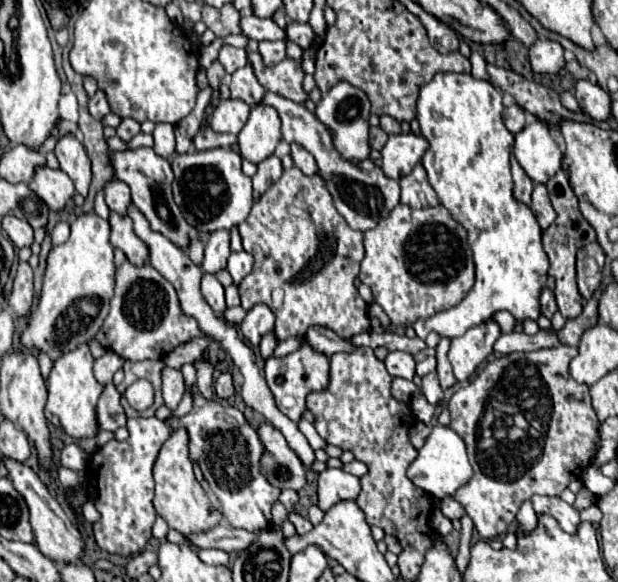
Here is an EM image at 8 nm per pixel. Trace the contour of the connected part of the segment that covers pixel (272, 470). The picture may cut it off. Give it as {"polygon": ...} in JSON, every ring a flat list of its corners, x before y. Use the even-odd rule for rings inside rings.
{"polygon":[[262,423,256,429,264,453,260,457,260,473,278,489,300,491,306,485,306,469,278,429]]}

